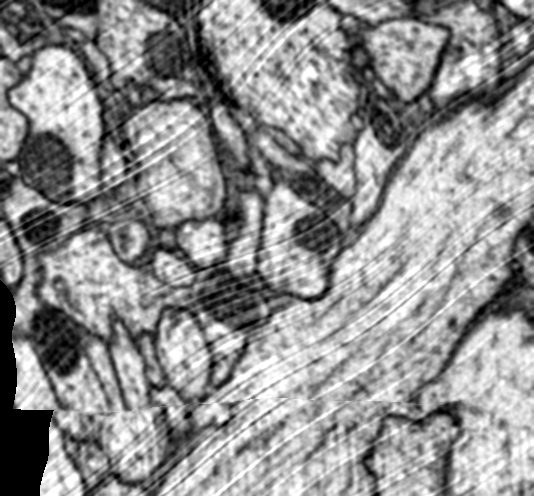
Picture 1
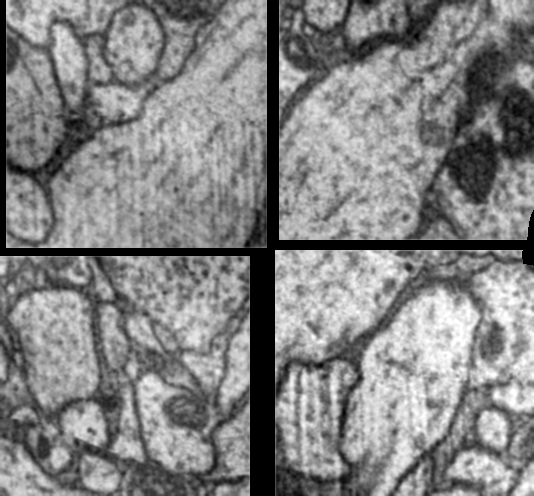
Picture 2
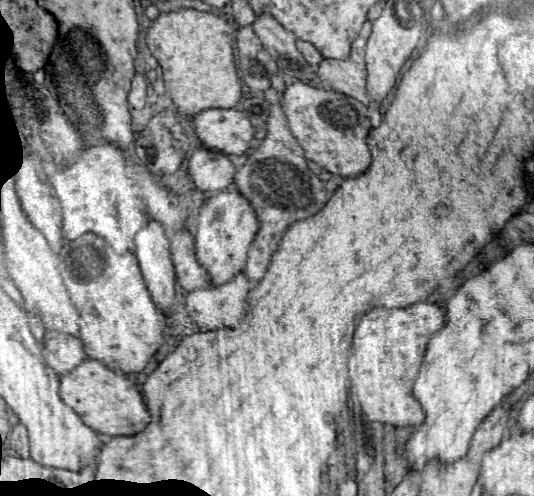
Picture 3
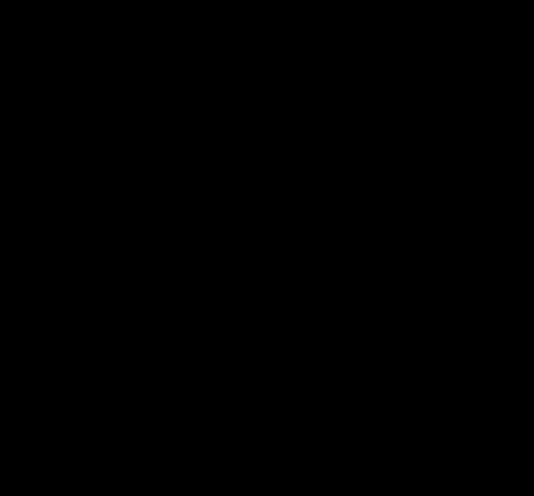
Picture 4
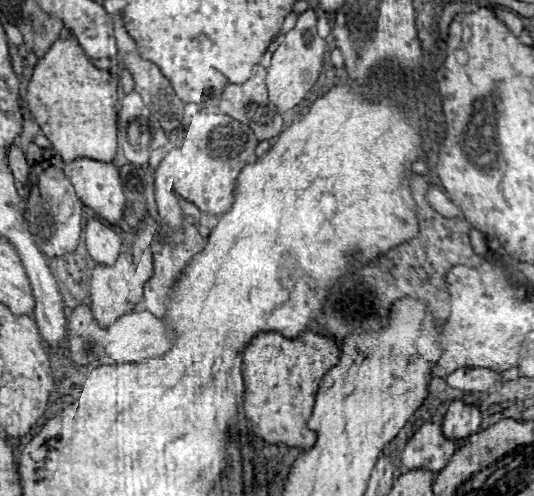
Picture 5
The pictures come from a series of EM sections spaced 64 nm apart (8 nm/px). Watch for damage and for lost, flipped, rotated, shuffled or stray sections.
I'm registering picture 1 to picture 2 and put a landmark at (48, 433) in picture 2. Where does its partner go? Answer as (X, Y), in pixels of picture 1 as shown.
(130, 230)

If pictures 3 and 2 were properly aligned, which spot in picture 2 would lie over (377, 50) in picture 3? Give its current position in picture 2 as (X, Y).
(239, 349)

